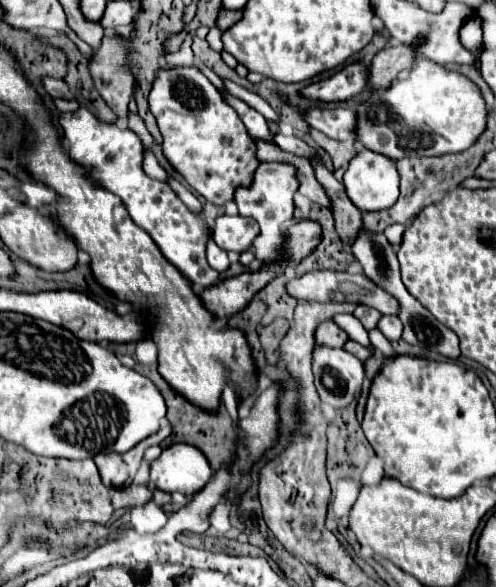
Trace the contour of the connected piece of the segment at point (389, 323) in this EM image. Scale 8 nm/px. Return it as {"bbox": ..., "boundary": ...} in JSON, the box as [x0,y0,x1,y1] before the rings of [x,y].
{"bbox":[377,316,403,342],"boundary":[[[383,316],[377,324],[377,328],[387,336],[387,340],[395,342],[401,338],[403,334],[403,322],[397,316]]]}

